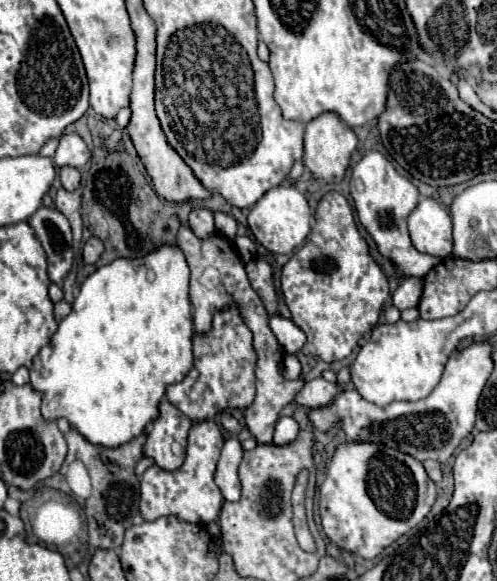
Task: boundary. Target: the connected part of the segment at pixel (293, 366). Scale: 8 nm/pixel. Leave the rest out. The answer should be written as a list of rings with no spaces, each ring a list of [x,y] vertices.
[[[285,353],[283,375],[285,375],[285,379],[299,379],[301,377],[301,363],[293,353]]]

